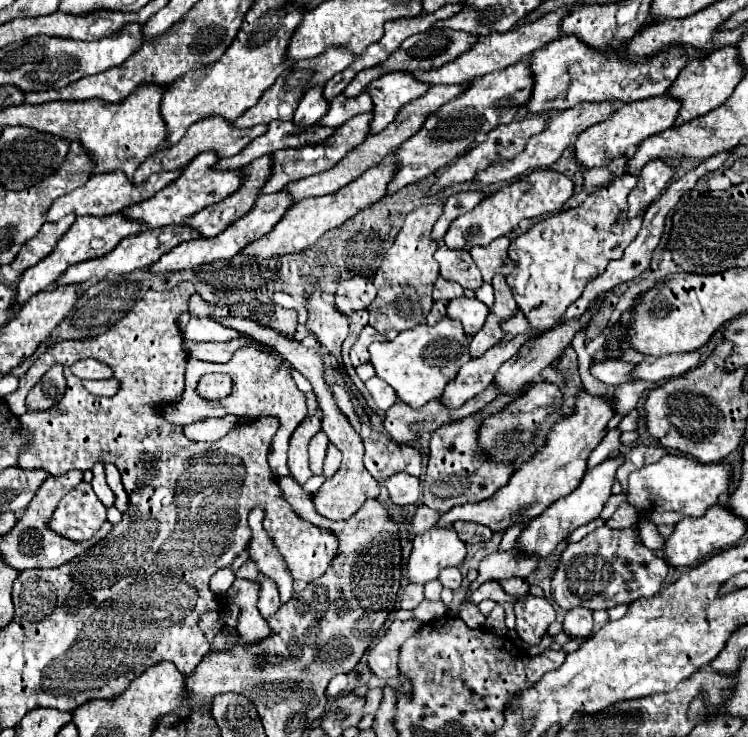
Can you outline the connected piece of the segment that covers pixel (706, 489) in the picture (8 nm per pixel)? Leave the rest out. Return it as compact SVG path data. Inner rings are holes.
M666 455L658 463L644 465L630 473L628 501L642 513L678 511L686 517L700 517L708 507L718 503L718 497L728 491L732 467L730 463L700 463L684 455Z

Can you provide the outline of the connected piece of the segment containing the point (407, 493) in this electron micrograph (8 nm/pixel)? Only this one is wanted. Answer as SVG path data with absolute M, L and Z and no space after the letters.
M396 473L388 481L382 481L396 505L414 505L420 497L420 481L408 473Z

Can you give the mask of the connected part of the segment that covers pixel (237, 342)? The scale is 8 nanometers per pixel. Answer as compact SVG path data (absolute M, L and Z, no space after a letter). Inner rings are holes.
M234 339L234 341L228 341L228 343L198 343L192 347L190 351L190 357L194 359L200 359L200 361L210 361L210 363L226 363L232 353L236 349L240 349L242 345L252 345L252 341L244 341L242 339Z

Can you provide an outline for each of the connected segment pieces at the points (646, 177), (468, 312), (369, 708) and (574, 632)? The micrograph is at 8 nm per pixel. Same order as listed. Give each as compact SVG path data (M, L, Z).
M650 161L648 165L644 165L638 177L638 185L628 195L628 217L636 217L652 201L656 201L668 187L672 177L674 169L666 161Z
M458 297L456 301L450 301L450 305L448 305L448 317L458 319L462 323L466 335L470 335L470 337L482 329L486 315L488 315L488 307L480 299Z
M380 687L370 689L370 691L366 693L366 713L376 713L380 701L382 701L382 689L380 689Z
M570 609L564 617L564 633L568 633L572 639L588 637L594 629L594 619L588 609Z

